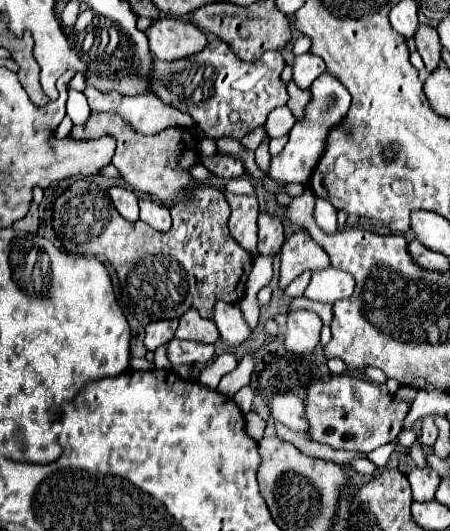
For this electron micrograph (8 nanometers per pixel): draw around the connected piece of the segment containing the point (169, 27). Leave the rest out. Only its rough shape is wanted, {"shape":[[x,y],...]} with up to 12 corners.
{"shape":[[157,19],[145,33],[163,61],[195,55],[207,45],[197,25]]}

